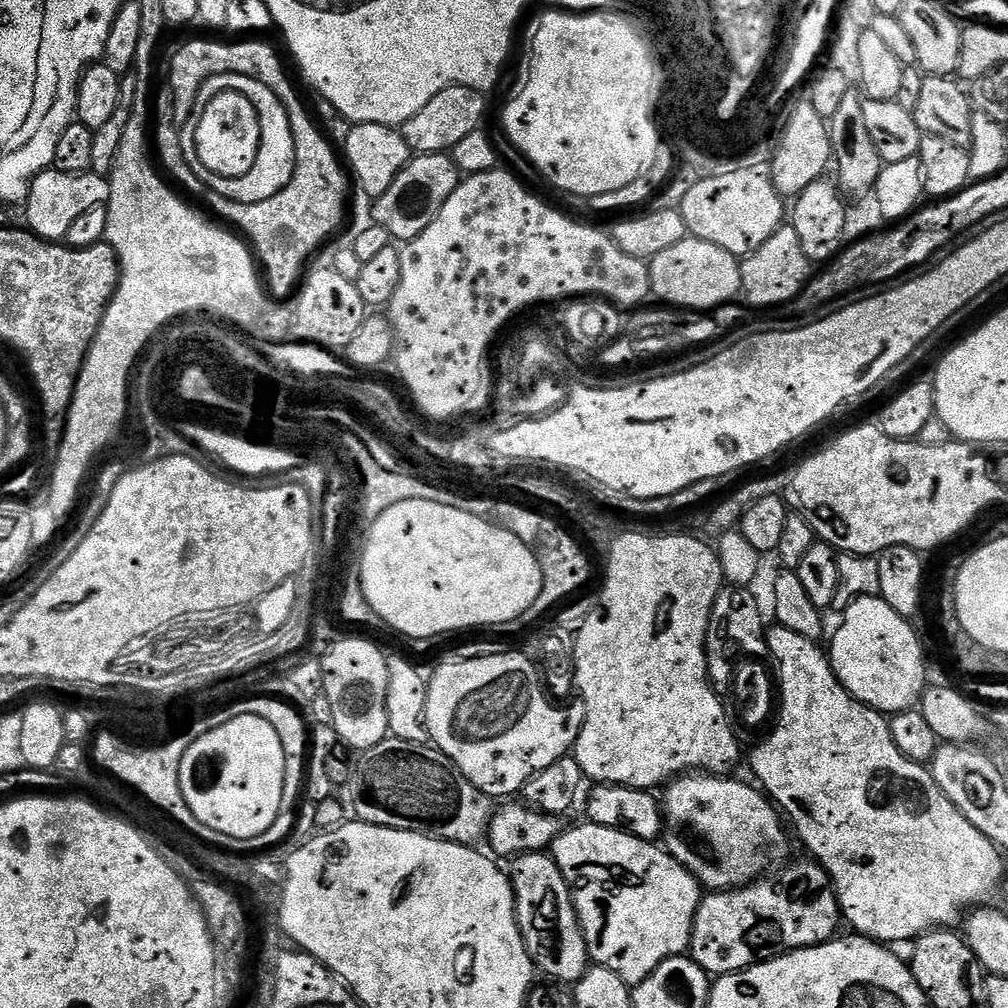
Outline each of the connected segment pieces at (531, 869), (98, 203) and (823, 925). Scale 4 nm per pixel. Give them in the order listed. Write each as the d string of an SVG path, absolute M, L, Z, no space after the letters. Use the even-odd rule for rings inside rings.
M528 852L524 856L515 857L511 861L510 879L512 887L516 889L516 896L524 896L524 900L544 900L540 908L544 908L544 920L552 920L552 924L560 924L556 932L560 932L560 944L556 944L556 952L528 952L533 965L540 968L556 982L563 982L569 986L581 980L590 967L588 943L584 941L584 931L580 929L580 919L572 905L572 889L564 880L560 868L551 855L544 852Z
M51 167L47 172L39 172L32 180L26 203L22 210L28 215L27 227L42 240L60 242L65 239L70 226L88 211L103 209L110 198L108 176L99 176L96 170L78 174L62 174Z
M807 859L797 864L789 863L745 888L716 890L701 899L692 927L690 956L702 971L717 977L727 976L729 972L741 972L762 960L783 956L789 950L826 944L837 935L836 927L842 924L842 913L840 903L836 900L836 890L828 879L828 871L815 859Z

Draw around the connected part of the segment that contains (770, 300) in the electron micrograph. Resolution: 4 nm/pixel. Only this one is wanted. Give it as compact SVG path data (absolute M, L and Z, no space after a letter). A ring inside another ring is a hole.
M782 226L758 250L740 260L740 287L745 296L756 308L767 304L784 304L787 300L795 301L805 284L809 283L808 267L810 261L798 242L798 234L790 226Z

